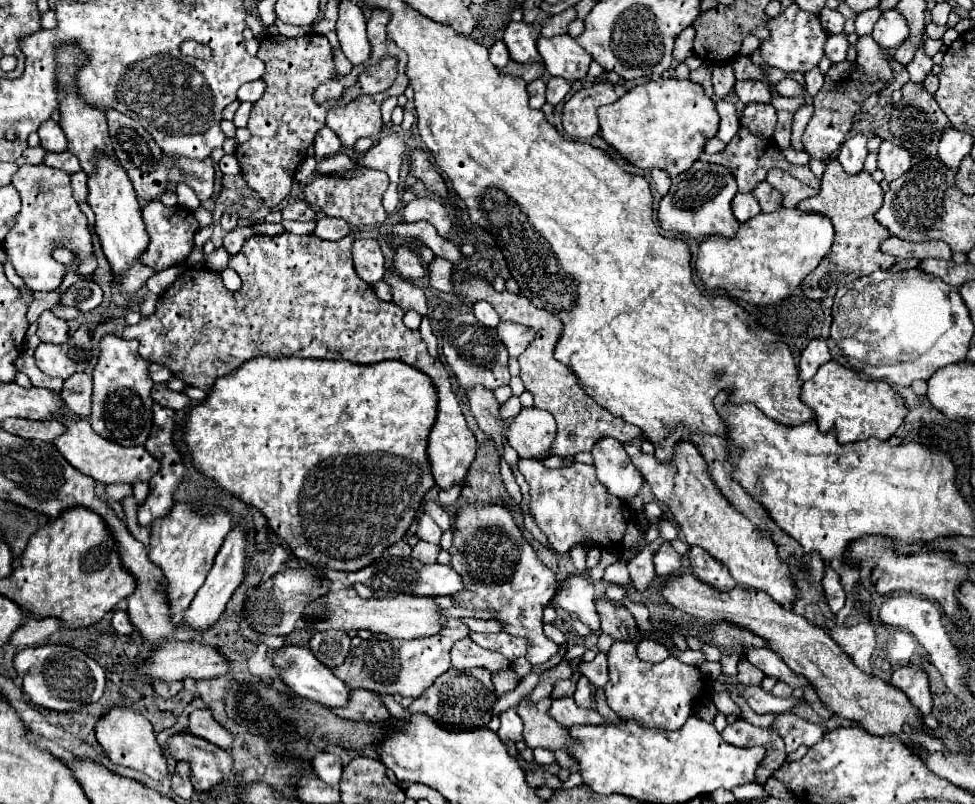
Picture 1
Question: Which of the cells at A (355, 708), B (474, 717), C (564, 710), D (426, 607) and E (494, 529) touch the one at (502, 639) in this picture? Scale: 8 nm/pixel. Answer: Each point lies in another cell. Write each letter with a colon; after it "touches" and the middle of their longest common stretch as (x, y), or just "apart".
A: apart
B: apart
C: apart
D: apart
E: touches (519, 637)

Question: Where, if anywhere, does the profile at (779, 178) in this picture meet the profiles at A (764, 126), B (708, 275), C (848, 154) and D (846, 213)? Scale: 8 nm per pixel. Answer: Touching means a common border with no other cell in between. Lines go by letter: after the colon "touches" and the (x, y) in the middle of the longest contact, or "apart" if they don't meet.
A: apart
B: touches (789, 207)
C: apart
D: touches (806, 198)

